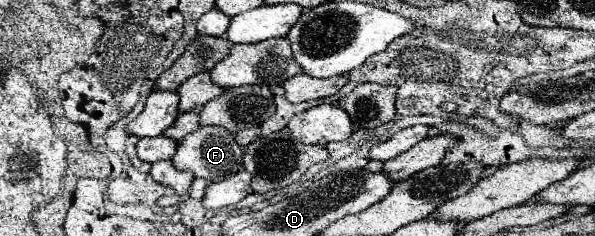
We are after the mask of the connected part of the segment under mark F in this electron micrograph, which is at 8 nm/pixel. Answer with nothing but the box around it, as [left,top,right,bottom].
[173,127,243,181]

